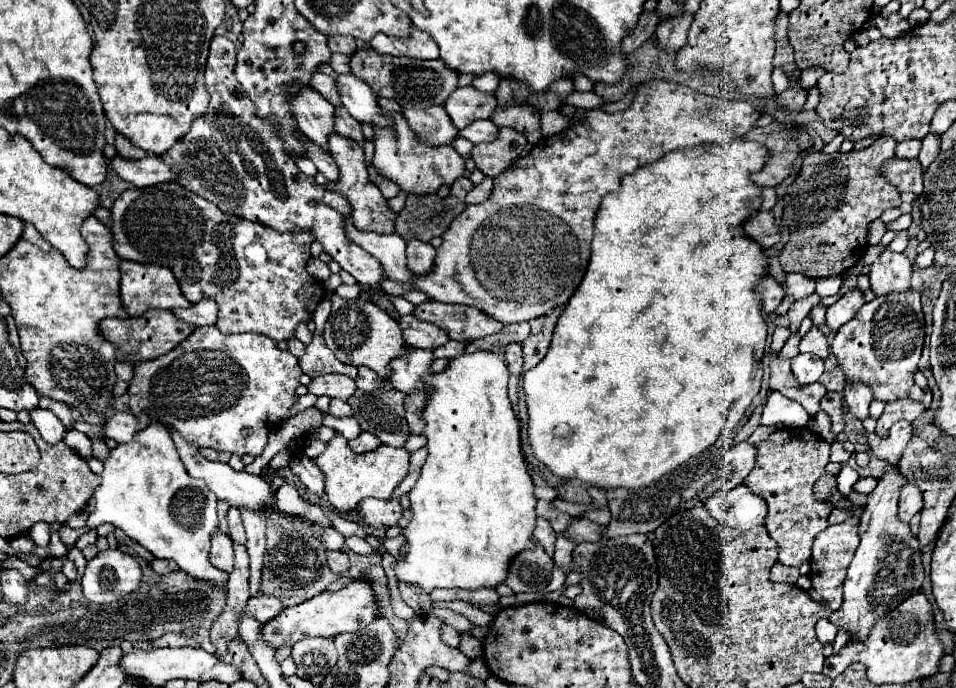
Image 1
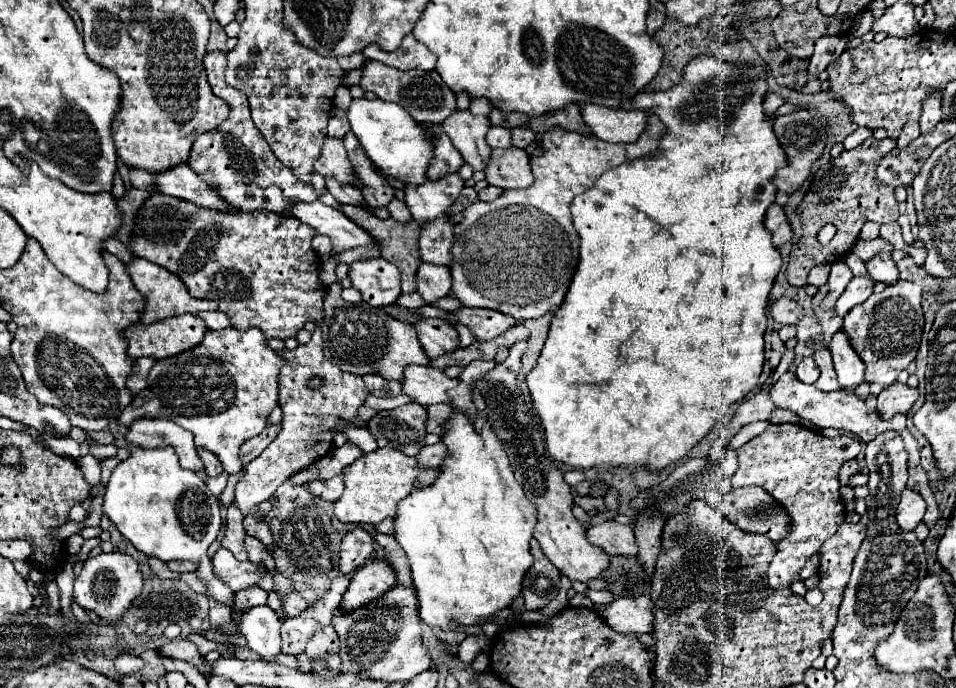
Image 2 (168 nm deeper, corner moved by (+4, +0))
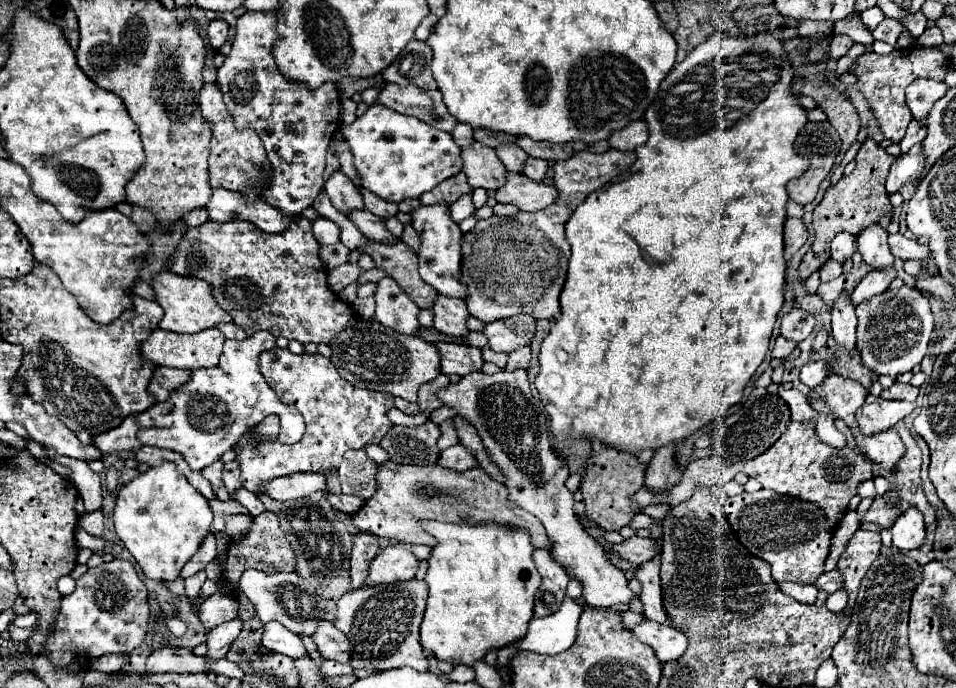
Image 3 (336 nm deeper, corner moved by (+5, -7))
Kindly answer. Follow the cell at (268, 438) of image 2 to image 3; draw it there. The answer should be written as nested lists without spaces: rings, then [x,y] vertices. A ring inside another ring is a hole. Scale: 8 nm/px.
[[[235,460],[225,464],[225,468],[223,468],[223,482],[225,482],[225,488],[227,488],[227,492],[229,492],[231,498],[235,496],[235,490],[243,488],[241,476],[239,476],[239,464]]]

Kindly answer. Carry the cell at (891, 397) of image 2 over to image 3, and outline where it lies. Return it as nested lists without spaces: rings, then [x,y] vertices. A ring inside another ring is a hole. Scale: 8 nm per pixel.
[[[895,382],[891,388],[885,388],[881,392],[881,398],[887,398],[887,400],[909,400],[909,402],[915,402],[919,396],[919,388],[911,386],[911,384],[899,384]]]

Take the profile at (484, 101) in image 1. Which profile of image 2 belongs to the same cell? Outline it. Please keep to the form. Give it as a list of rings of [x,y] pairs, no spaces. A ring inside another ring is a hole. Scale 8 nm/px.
[[[468,109],[454,111],[448,119],[444,119],[442,129],[452,139],[454,147],[462,153],[464,161],[472,165],[474,171],[484,169],[484,161],[490,155],[490,147],[484,141],[484,135],[490,127],[488,117],[474,117]]]

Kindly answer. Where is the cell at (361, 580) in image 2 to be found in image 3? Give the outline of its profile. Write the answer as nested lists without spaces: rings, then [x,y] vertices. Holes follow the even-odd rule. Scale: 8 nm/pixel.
[[[395,544],[383,548],[369,568],[369,578],[365,584],[393,584],[415,578],[419,568],[419,558],[413,554],[411,544]]]

